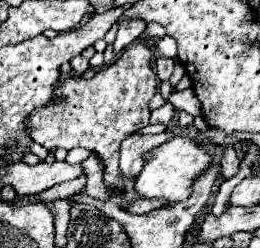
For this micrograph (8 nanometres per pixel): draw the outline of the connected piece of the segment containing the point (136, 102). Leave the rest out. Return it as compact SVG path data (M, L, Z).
M133 43L125 49L125 53L107 69L97 71L91 79L83 77L67 77L59 81L59 97L63 103L49 103L47 107L35 109L27 117L27 129L35 143L43 145L47 151L53 149L73 149L83 147L93 153L103 163L103 183L111 191L119 191L125 197L121 209L127 209L133 201L141 199L135 191L135 179L123 179L119 175L119 145L127 135L137 133L145 125L149 125L149 101L157 91L157 77L151 69L151 49L143 43Z

